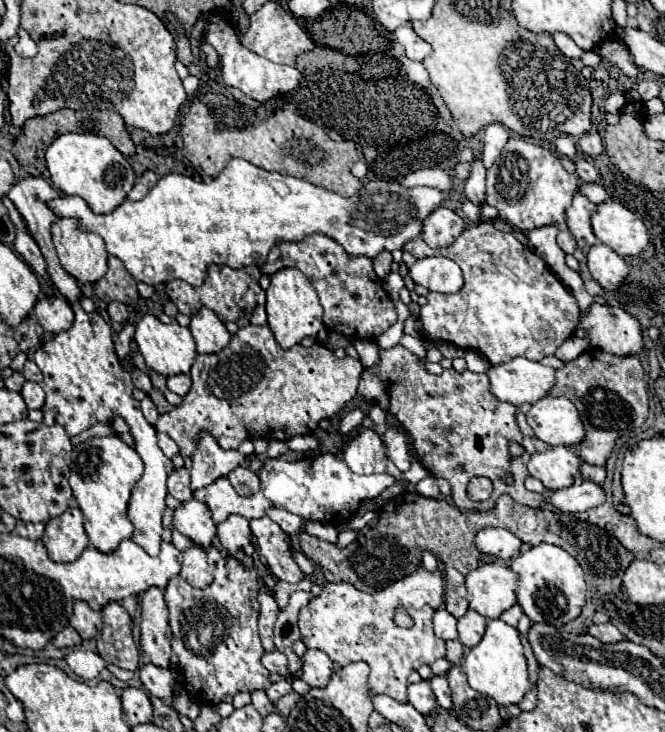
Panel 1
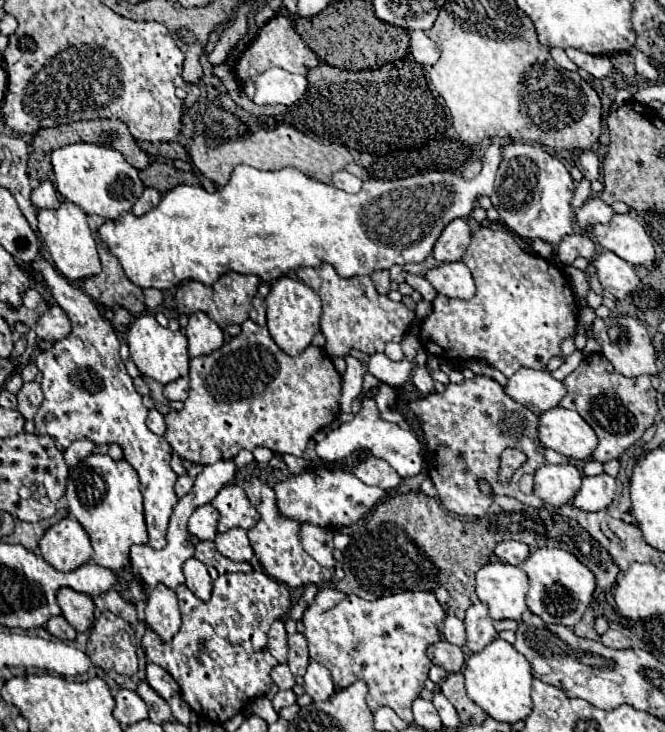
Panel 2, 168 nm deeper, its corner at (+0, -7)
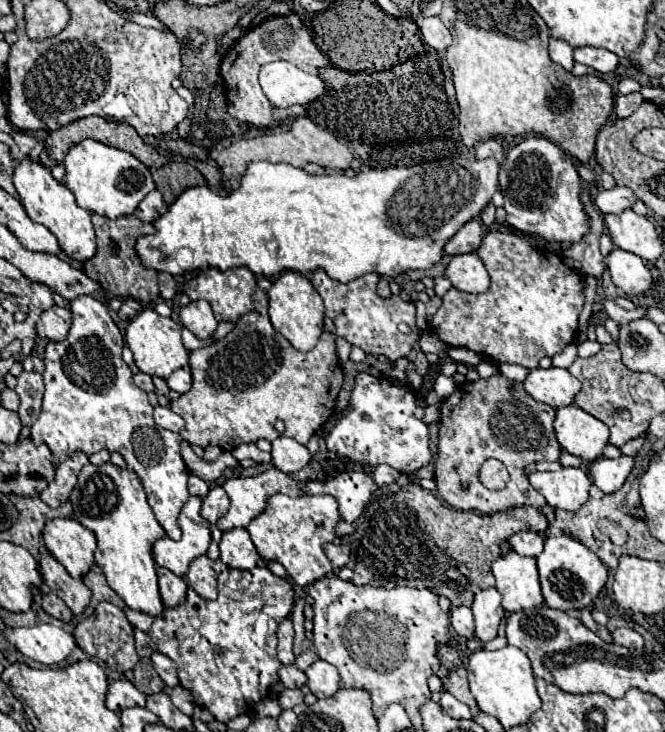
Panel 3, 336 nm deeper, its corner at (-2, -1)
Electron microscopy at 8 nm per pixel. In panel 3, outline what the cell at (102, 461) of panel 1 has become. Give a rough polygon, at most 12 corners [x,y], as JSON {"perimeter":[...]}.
{"perimeter":[[89,463],[71,493],[129,609],[161,617],[157,523],[137,473]]}

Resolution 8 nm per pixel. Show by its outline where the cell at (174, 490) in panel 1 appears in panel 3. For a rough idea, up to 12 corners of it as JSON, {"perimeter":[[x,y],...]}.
{"perimeter":[[189,475],[189,493],[203,499],[209,485]]}

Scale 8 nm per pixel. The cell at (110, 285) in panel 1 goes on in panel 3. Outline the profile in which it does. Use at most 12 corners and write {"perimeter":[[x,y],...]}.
{"perimeter":[[91,215],[97,253],[89,277],[119,299],[159,299],[157,271],[135,241],[155,233],[135,215]]}

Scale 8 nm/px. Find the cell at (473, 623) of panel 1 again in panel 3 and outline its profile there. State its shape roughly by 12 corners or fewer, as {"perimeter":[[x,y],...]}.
{"perimeter":[[495,587],[475,595],[475,637],[495,639],[505,615]]}

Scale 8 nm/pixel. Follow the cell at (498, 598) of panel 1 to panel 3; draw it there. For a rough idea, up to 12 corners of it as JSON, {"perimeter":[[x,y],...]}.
{"perimeter":[[535,557],[493,561],[507,613],[543,603]]}

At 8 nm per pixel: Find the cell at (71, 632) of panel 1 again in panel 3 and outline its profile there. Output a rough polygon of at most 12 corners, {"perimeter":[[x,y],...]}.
{"perimeter":[[53,591],[43,593],[43,607],[49,615],[71,621],[73,613]]}

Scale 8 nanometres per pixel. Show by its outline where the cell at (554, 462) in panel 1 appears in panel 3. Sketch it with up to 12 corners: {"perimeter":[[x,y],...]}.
{"perimeter":[[583,469],[531,473],[555,509],[575,511],[589,499]]}

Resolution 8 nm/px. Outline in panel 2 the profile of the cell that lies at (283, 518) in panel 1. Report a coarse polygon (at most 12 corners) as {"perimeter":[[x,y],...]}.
{"perimeter":[[305,523],[301,547],[319,565],[331,569],[333,531]]}

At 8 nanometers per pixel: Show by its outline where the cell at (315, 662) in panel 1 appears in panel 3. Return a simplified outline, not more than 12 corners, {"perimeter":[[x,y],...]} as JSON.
{"perimeter":[[315,661],[307,685],[319,699],[331,697],[341,683],[339,671],[327,661]]}

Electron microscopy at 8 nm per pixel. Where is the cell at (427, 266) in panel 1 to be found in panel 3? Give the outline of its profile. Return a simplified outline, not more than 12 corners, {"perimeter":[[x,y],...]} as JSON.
{"perimeter":[[477,253],[451,257],[445,277],[465,293],[485,293],[489,273]]}

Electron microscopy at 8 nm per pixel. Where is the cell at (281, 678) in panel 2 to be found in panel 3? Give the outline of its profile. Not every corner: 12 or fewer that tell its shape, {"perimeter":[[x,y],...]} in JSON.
{"perimeter":[[295,665],[279,669],[281,683],[287,689],[299,689],[307,683],[303,671]]}

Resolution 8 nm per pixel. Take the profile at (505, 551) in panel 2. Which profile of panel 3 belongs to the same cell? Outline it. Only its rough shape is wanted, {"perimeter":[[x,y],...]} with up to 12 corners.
{"perimeter":[[533,531],[515,533],[509,539],[513,551],[537,557],[545,537]]}

